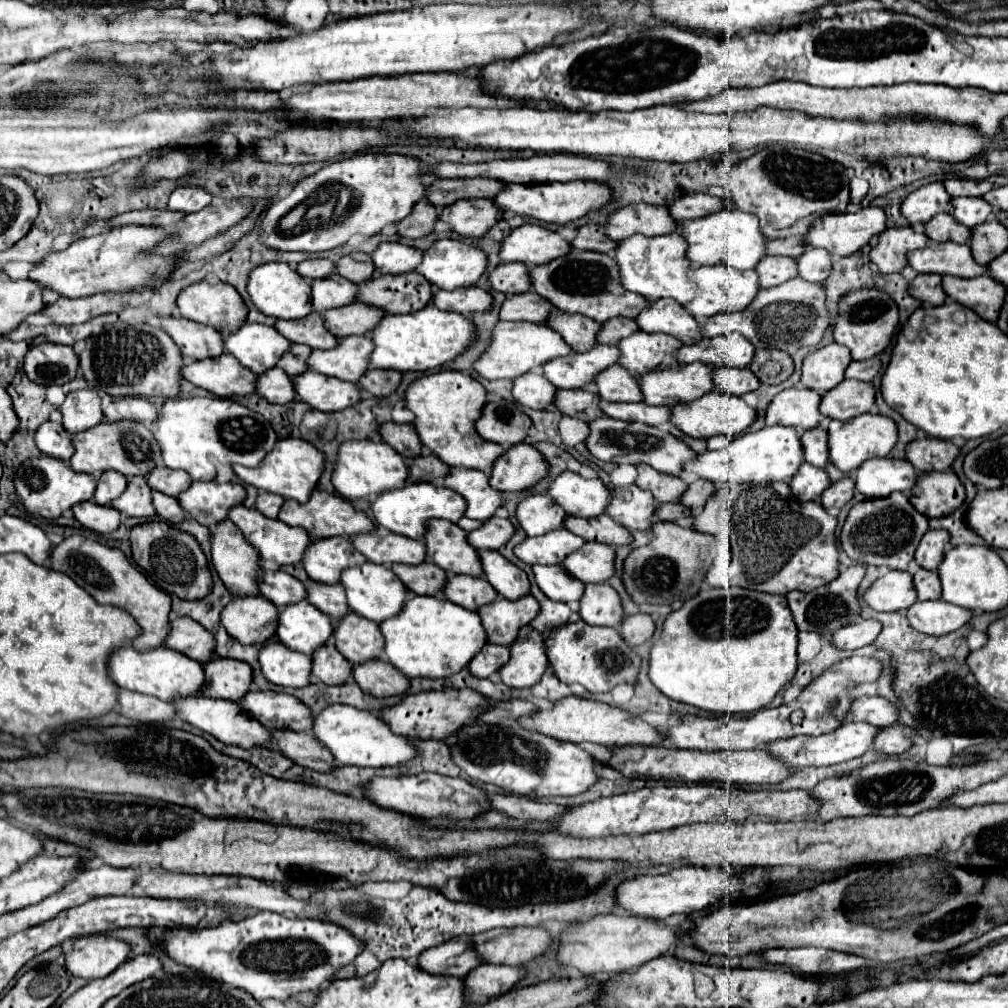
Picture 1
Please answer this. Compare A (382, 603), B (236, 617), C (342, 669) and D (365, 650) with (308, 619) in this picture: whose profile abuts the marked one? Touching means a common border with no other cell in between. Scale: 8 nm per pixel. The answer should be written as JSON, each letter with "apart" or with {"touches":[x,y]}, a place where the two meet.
{"A":"apart","B":{"touches":[274,621]},"C":{"touches":[318,645]},"D":{"touches":[332,629]}}

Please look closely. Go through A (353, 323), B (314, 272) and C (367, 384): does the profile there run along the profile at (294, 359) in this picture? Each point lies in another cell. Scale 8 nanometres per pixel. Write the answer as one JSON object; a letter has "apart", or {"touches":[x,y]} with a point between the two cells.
{"A":"apart","B":"apart","C":"apart"}

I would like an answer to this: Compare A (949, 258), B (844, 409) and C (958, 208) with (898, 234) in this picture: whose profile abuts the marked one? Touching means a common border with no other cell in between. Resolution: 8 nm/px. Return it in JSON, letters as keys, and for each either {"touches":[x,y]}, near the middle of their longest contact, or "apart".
{"A":{"touches":[914,249]},"B":"apart","C":"apart"}

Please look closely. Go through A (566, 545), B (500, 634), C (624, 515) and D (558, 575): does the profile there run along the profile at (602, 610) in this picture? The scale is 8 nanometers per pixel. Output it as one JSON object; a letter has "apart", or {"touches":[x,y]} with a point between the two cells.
{"A":"apart","B":"apart","C":"apart","D":{"touches":[582,591]}}

